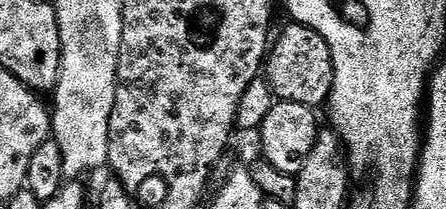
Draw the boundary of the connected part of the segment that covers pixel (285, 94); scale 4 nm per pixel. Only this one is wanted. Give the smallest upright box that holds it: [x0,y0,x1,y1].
[263,23,335,110]

